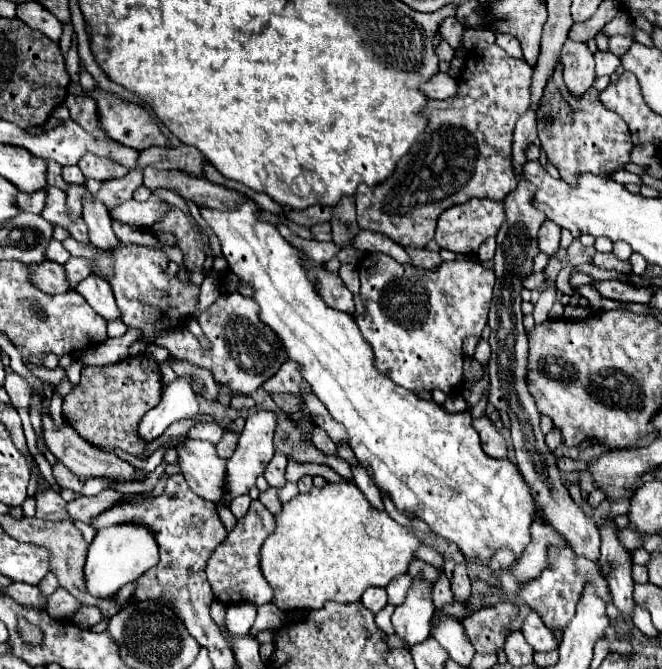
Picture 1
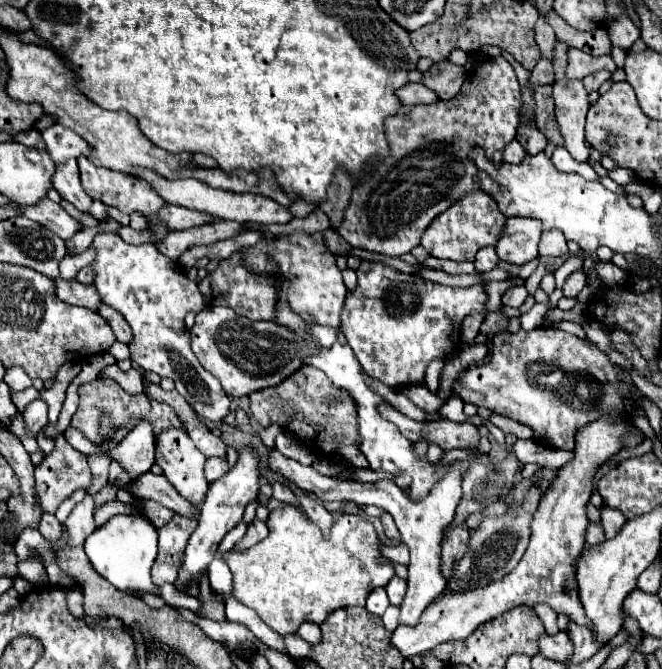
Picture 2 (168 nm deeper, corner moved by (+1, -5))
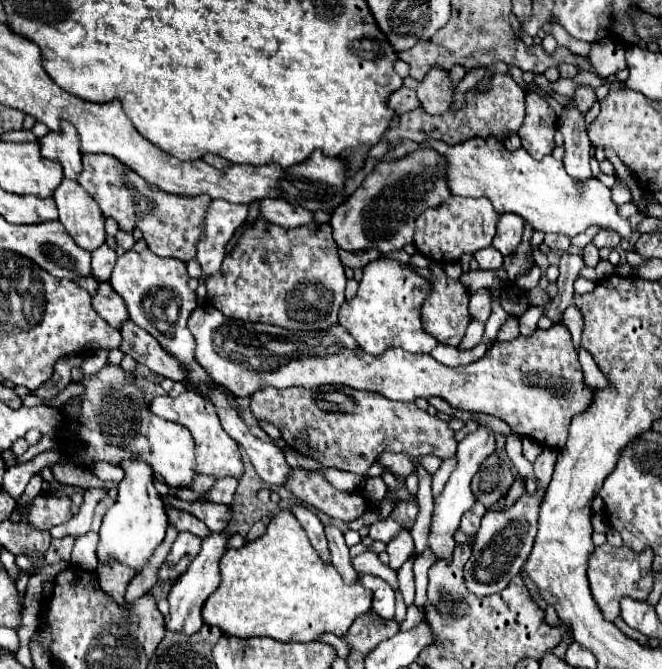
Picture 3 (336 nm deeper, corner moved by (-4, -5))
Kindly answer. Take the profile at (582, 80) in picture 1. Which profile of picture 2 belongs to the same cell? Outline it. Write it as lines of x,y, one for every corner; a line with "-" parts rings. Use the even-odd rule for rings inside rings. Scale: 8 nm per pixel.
562,79
554,85
552,93
556,101
556,123
564,137
564,147
574,161
588,161
588,145
584,141
584,121
588,113
588,93
582,89
582,81

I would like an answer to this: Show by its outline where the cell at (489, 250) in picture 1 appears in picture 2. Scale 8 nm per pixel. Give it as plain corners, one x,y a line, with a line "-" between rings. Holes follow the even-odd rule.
486,247
486,249
480,249
476,253
476,259
474,259
474,265
478,271
490,271
498,265
498,255
492,247

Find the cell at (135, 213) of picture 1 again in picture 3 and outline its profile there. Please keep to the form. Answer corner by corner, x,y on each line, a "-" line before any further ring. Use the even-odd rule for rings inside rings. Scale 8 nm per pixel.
223,199
211,201
205,213
203,237
197,243
196,258
203,269
201,283
205,283
207,277
221,267
221,261
225,259
225,245
233,237
235,229
245,221
247,209
247,205
227,203

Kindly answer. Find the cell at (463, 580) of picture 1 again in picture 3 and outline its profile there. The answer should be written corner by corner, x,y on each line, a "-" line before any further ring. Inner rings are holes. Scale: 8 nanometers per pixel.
477,501
465,515
463,515
463,519
461,519
461,531
465,533
465,535
475,535
477,533
477,529
479,529
479,521
481,521
481,517
485,515
485,507

